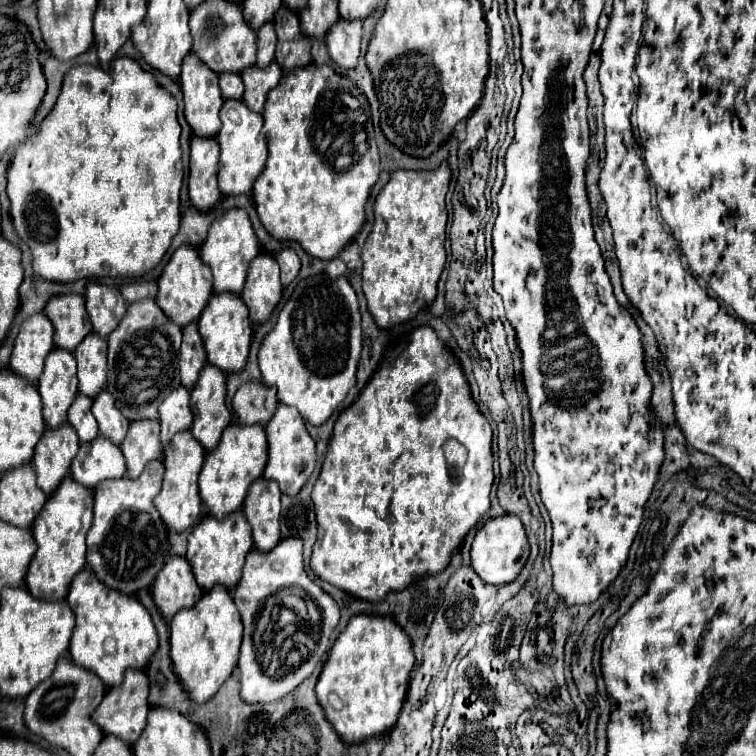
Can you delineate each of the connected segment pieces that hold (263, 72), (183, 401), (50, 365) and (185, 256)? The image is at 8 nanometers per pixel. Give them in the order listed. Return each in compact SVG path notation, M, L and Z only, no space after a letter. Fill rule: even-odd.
M270 62L266 68L258 68L258 66L250 66L246 68L242 74L242 82L246 86L244 92L244 102L246 106L250 106L250 110L254 112L262 112L264 102L266 102L266 94L280 82L282 78L282 68L278 66L278 62Z
M180 386L160 404L160 410L158 410L160 412L160 424L162 424L160 440L164 446L166 446L166 442L170 442L170 438L176 432L190 428L192 414L190 414L188 402L190 402L190 390Z
M54 348L38 378L38 392L42 398L42 416L46 426L54 428L66 422L66 410L78 394L76 360L70 350Z
M180 246L168 260L162 276L158 278L158 296L156 296L158 306L172 322L178 322L178 326L184 328L186 324L200 318L210 294L212 294L212 274L210 268L202 262L202 258L198 258L198 248Z

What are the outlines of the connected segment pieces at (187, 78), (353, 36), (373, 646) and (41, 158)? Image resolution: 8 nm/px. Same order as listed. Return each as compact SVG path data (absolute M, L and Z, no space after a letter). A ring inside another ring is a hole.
M188 54L182 64L180 86L184 92L184 116L194 136L216 136L220 130L222 94L218 74L214 74L196 54Z
M336 20L326 32L326 48L330 58L344 70L354 68L360 56L362 22L360 20Z
M360 614L348 622L346 630L336 638L332 650L328 652L328 660L316 684L318 704L324 708L328 722L334 726L344 742L358 744L372 736L384 734L390 730L390 726L394 726L394 722L398 720L398 710L402 708L402 702L406 698L412 666L414 654L410 636L392 618Z
M114 58L108 68L102 66L74 66L68 70L62 82L60 96L50 110L50 114L40 122L38 128L34 128L18 146L14 152L14 158L8 166L8 196L10 196L10 216L12 224L16 228L16 234L20 240L32 250L34 256L34 272L52 282L74 282L88 276L142 276L144 272L152 270L166 254L174 234L178 232L180 222L180 186L182 186L182 162L180 162L180 124L176 118L176 98L162 88L154 76L142 66L130 58Z

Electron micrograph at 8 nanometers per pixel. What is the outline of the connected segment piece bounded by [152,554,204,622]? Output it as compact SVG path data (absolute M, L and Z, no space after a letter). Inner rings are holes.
M170 556L152 584L152 598L168 622L178 610L194 606L202 596L202 588L196 584L190 564L184 556Z

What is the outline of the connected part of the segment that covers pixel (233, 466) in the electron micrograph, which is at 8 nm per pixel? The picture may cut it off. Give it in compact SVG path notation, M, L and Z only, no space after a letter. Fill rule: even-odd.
M246 424L226 426L218 446L206 454L198 478L200 498L210 514L214 514L216 518L226 518L230 510L242 508L248 486L262 476L262 470L266 466L266 454L268 454L268 444L266 444L264 426L246 426Z

